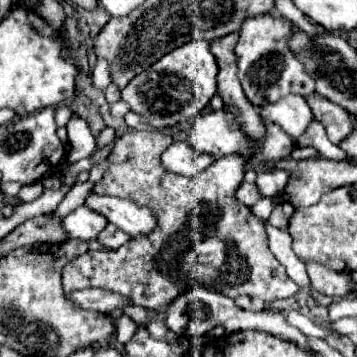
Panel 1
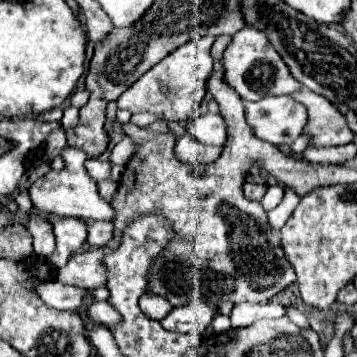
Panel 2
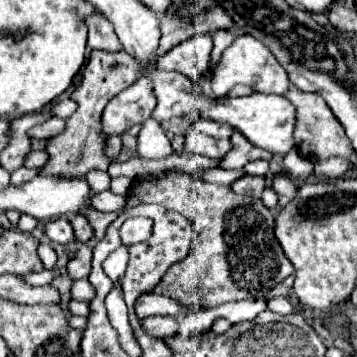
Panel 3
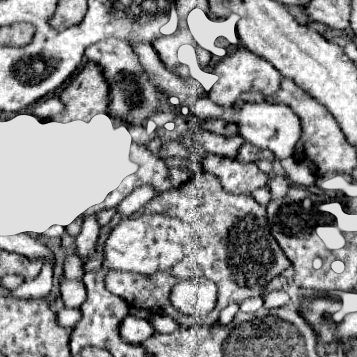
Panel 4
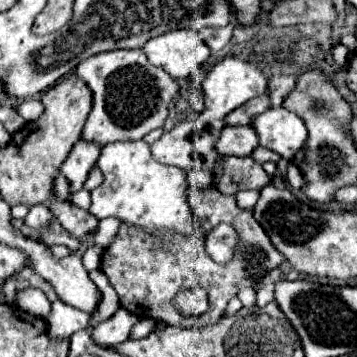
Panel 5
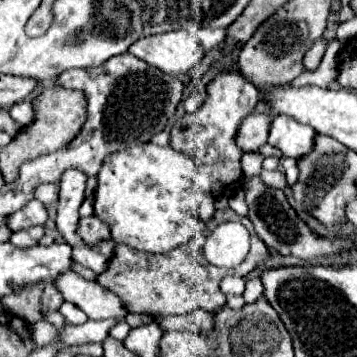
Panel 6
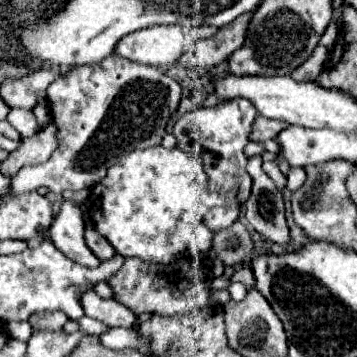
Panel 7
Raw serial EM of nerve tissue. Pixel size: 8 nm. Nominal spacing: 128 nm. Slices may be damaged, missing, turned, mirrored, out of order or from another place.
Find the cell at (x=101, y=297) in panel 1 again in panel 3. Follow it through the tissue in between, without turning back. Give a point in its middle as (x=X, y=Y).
(x=11, y=287)

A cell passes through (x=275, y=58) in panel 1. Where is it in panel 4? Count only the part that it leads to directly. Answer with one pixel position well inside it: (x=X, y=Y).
(x=241, y=72)

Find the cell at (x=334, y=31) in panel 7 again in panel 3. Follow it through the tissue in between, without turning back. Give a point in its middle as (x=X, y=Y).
(x=317, y=132)

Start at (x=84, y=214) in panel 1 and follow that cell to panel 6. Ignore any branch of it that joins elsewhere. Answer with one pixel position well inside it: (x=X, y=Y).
(x=35, y=214)

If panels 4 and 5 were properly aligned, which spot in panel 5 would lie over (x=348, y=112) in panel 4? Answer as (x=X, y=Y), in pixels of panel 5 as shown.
(x=348, y=112)

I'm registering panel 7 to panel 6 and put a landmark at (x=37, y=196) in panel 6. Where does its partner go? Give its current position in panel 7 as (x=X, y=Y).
(x=37, y=196)

